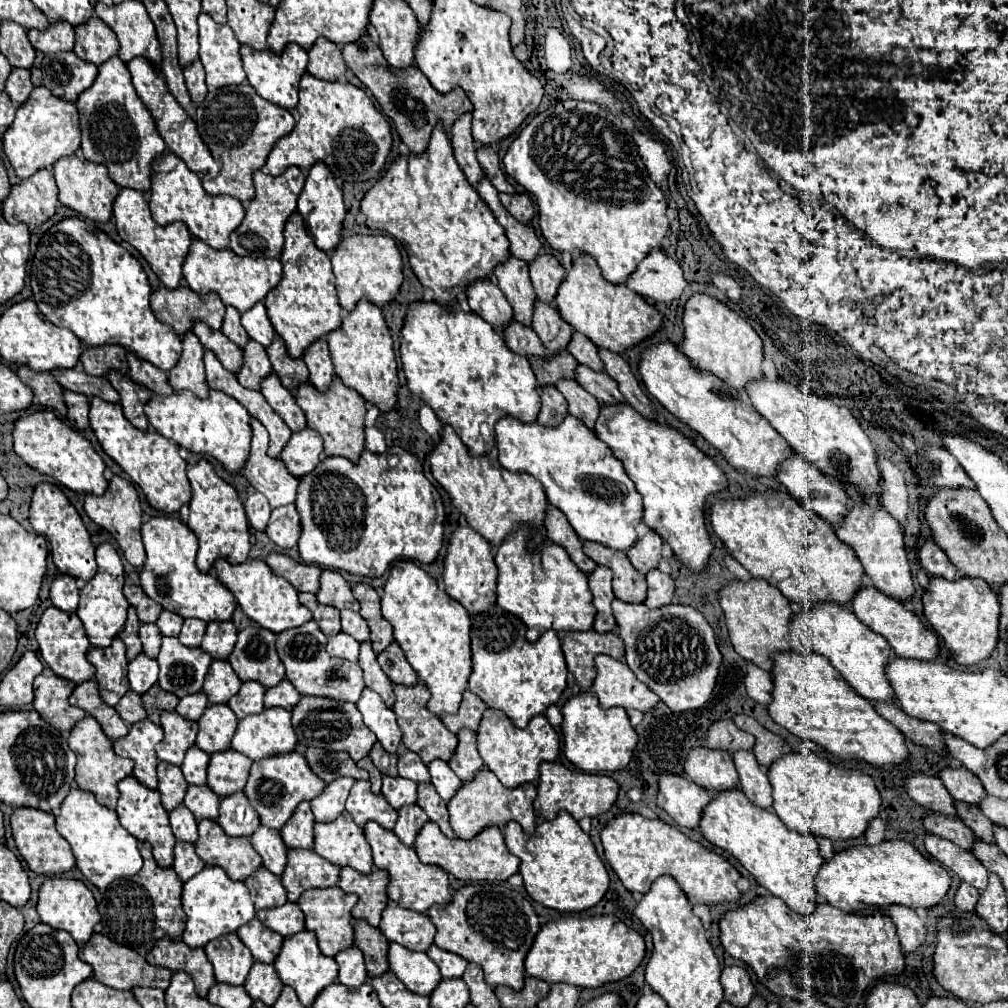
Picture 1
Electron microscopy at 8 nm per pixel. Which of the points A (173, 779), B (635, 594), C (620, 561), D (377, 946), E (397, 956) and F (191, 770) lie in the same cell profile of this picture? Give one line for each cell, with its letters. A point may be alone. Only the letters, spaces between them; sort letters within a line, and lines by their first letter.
A
B C
D
E
F

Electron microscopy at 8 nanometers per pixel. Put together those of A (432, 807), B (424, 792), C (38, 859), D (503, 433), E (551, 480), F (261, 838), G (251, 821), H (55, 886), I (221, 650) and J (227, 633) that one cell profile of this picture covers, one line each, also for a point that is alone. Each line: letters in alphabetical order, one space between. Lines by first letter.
A B
C
D E
F
G
H
I J

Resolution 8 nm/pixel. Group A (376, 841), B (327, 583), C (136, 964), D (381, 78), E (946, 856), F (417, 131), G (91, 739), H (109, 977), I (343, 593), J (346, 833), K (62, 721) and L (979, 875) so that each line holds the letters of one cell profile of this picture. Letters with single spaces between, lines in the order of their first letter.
A
B I
C H
D F
E L
G
J
K

